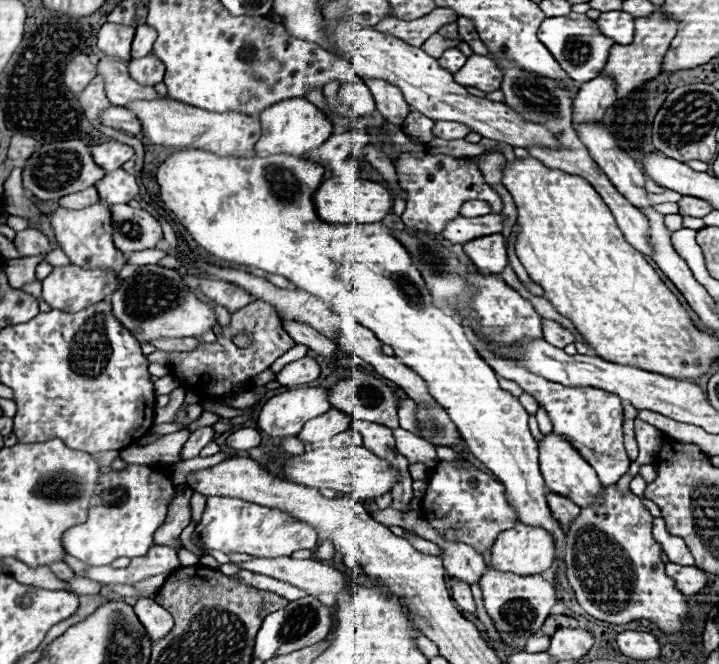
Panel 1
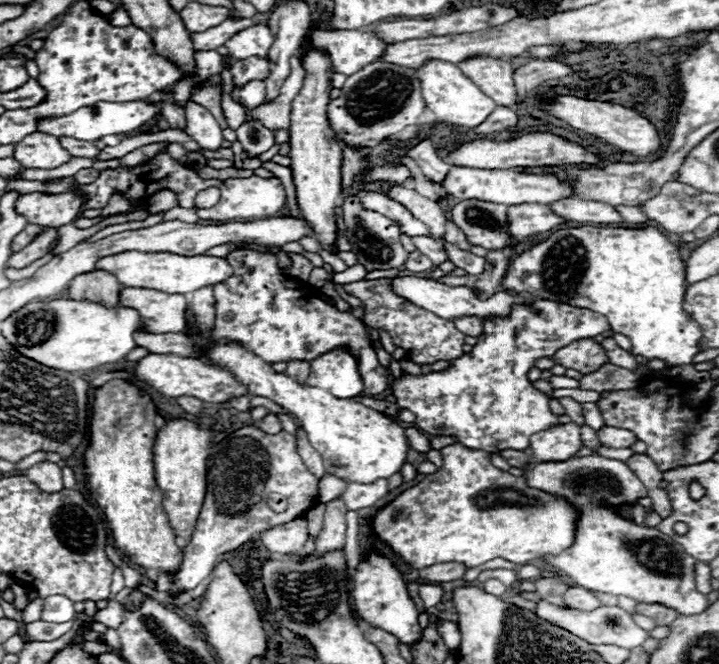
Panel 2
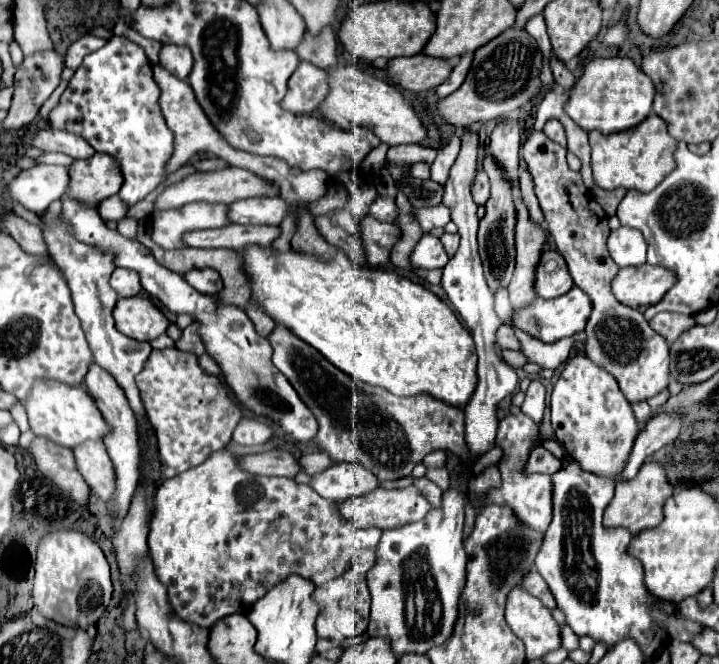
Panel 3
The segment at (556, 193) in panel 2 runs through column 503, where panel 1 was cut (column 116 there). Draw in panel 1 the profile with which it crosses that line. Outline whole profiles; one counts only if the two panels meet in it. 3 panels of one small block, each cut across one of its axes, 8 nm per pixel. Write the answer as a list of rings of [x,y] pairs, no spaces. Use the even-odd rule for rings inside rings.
[[[124,170],[106,172],[106,176],[96,182],[100,200],[108,204],[128,204],[138,196],[138,184],[136,178]]]

